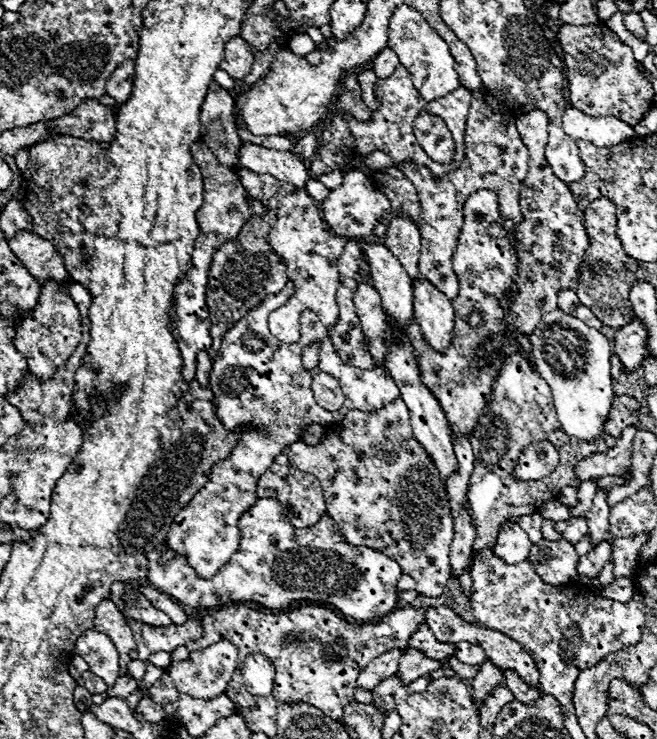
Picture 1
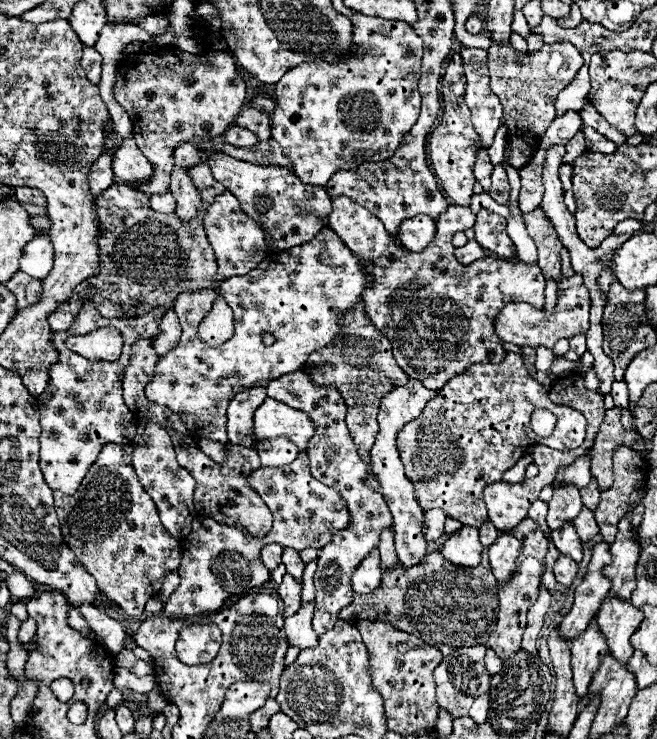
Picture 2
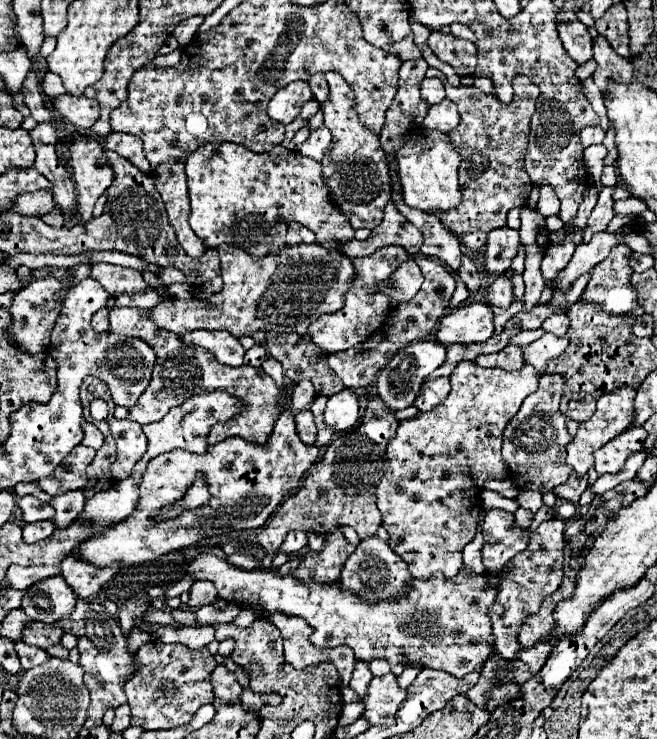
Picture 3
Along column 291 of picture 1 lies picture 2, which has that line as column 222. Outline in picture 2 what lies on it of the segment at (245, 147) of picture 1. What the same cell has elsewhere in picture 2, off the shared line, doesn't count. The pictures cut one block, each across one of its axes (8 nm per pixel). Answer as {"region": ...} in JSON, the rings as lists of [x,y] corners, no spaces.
{"region":[[[208,152],[206,164],[210,166],[214,178],[240,200],[244,212],[248,212],[248,216],[256,216],[256,220],[268,228],[270,252],[284,252],[296,244],[304,244],[328,224],[332,204],[328,192],[322,186],[304,184],[288,168],[250,164],[224,152]]]}

